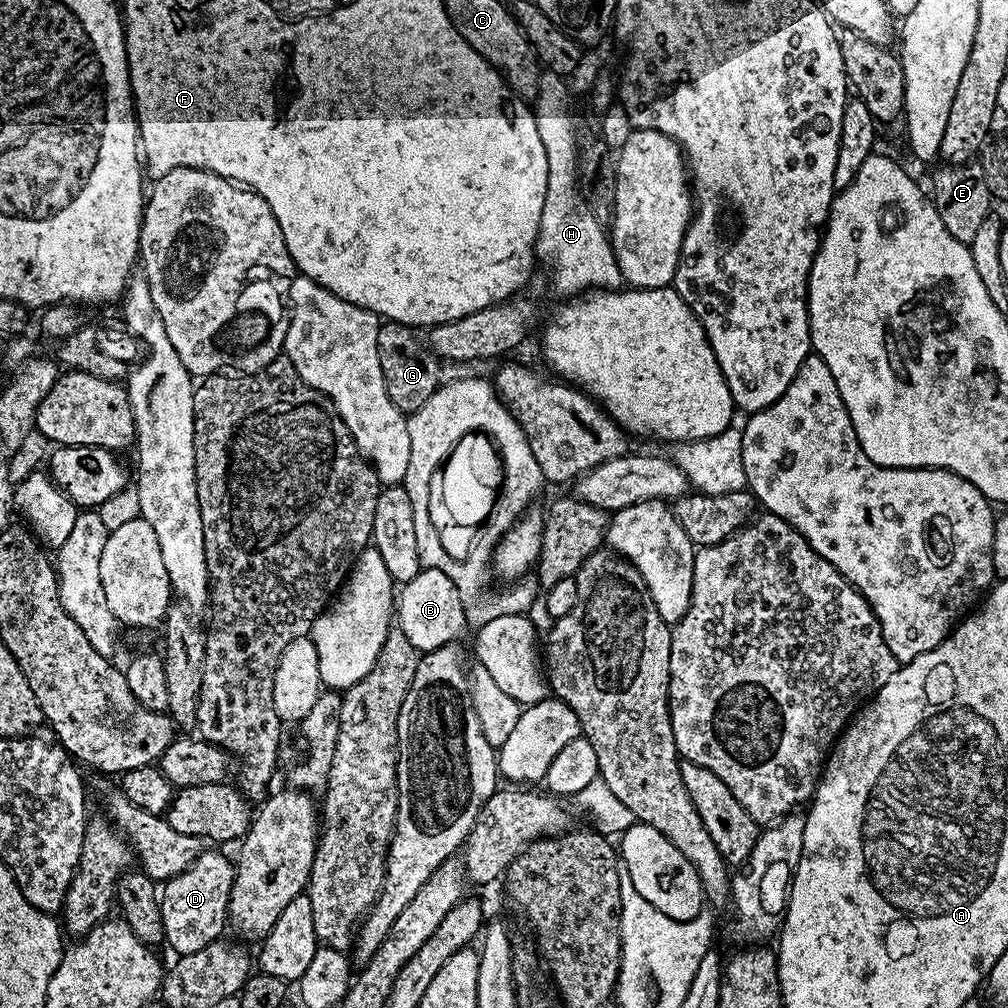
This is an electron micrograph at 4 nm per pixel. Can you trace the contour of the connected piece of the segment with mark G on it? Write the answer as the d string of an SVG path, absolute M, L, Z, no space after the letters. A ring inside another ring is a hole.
M381 323L378 330L378 362L382 362L382 378L386 382L386 394L398 410L411 414L422 410L430 402L430 394L440 389L441 361L433 354L423 339L415 336L413 329L406 324Z

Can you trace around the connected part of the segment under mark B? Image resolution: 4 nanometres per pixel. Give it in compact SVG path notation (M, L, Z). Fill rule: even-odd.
M425 567L411 582L399 589L398 618L402 620L400 627L407 634L408 641L421 654L453 643L457 639L455 636L466 625L464 603L456 589L456 580L443 568Z

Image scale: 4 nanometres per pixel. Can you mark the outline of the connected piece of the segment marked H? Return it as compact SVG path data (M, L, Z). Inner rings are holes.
M543 71L533 107L538 136L546 151L548 172L536 255L552 258L554 288L558 295L564 296L560 298L571 298L583 291L616 290L623 285L623 276L607 229L586 206L582 206L576 171L578 140L572 126L566 84L567 81L556 72Z

